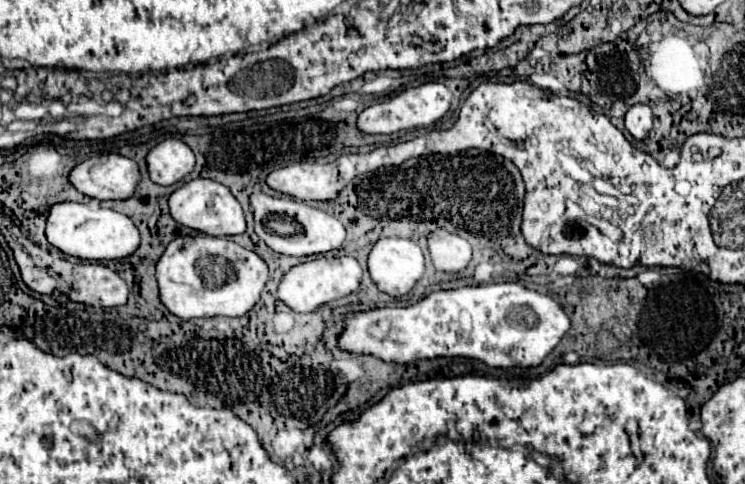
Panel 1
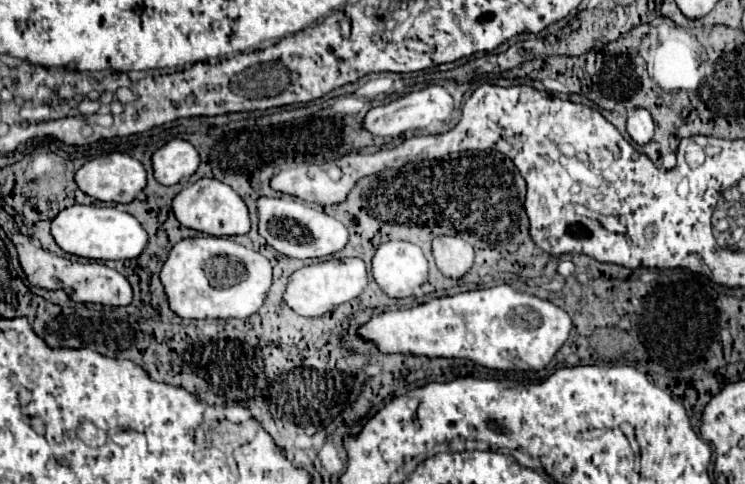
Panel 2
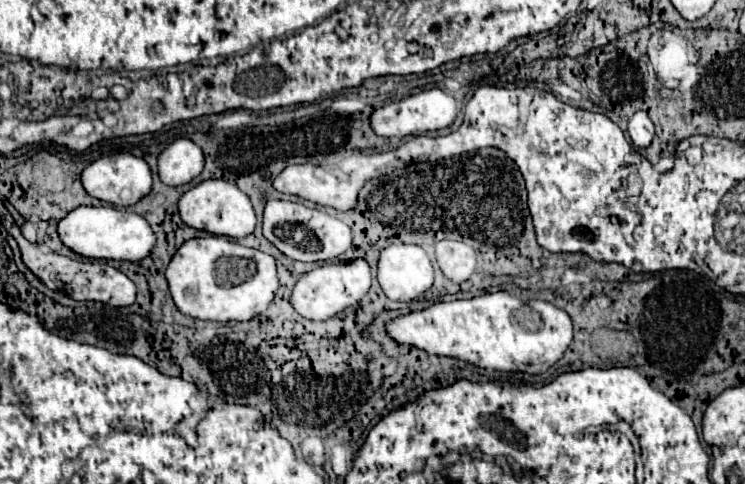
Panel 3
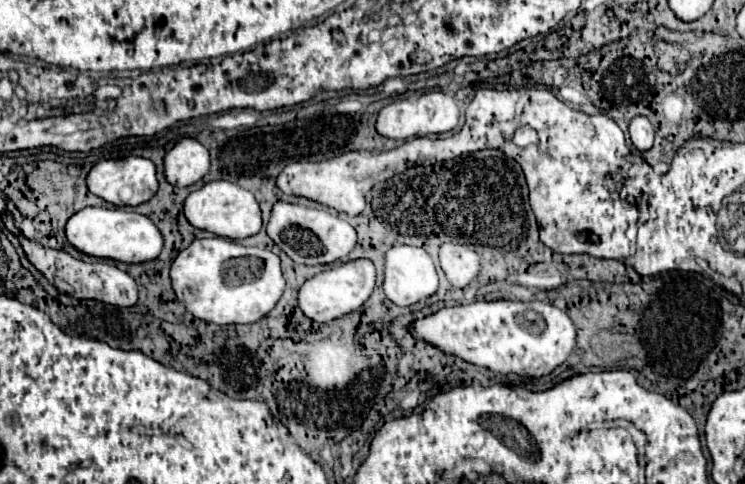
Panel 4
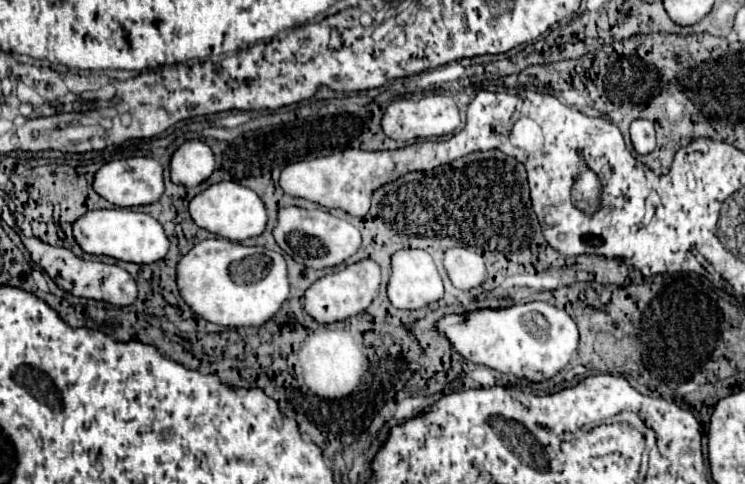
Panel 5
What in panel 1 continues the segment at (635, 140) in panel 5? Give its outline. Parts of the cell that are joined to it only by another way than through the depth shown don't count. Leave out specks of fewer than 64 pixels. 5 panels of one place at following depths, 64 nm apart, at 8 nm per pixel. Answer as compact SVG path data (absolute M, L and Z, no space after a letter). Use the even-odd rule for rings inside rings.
M634 104L626 112L626 130L642 140L652 130L652 108L648 104Z

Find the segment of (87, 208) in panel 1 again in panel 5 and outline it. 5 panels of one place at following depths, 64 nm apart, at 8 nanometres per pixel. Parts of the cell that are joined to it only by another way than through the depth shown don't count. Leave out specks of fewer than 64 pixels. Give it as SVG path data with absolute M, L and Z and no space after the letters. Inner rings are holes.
M130 208L88 210L72 224L72 234L84 252L94 256L110 256L124 262L150 264L164 258L168 252L168 238L162 226L150 214L140 214Z

